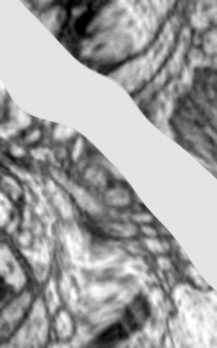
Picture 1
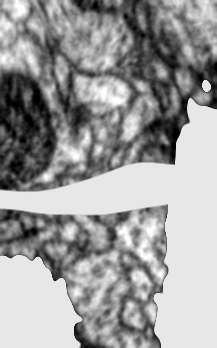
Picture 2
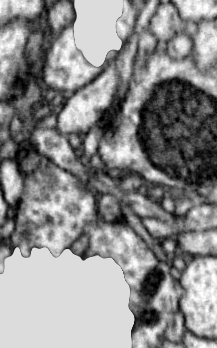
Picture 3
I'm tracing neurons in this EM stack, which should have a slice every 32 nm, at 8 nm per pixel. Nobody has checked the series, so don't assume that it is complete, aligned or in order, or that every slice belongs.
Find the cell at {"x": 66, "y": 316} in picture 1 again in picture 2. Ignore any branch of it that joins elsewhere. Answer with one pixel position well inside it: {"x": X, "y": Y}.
{"x": 132, "y": 316}

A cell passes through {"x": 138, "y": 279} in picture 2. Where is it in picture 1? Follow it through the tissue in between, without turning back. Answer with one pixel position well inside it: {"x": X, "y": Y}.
{"x": 52, "y": 299}

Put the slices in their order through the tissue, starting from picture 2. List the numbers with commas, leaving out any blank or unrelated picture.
2, 3, 1

